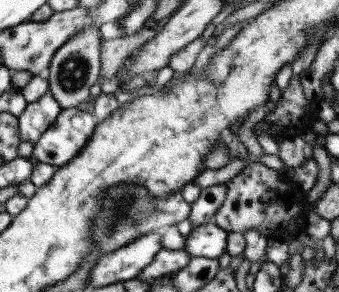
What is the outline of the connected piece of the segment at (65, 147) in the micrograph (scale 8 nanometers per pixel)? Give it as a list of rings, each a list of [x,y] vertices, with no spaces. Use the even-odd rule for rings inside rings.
[[[76,107],[61,110],[51,126],[33,145],[29,157],[57,168],[71,161],[87,143],[97,125],[98,115]]]

